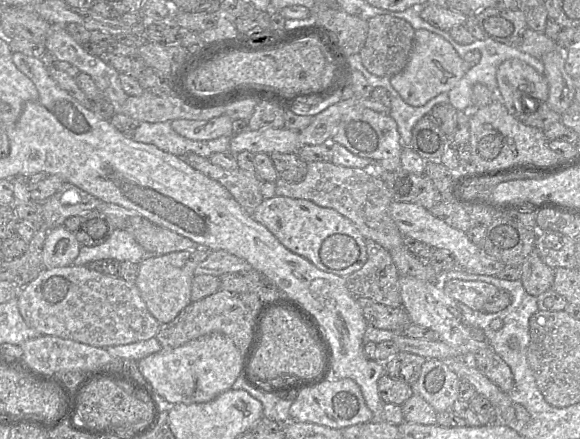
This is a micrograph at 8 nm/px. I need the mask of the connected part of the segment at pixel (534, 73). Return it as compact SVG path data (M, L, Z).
M510 58L503 61L496 72L497 80L497 96L505 105L509 113L519 119L520 115L523 113L527 115L529 113L535 112L534 108L532 111L523 112L521 109L521 96L530 95L537 99L537 109L548 99L549 89L546 78L543 73L539 73L535 68L527 64L526 62Z

